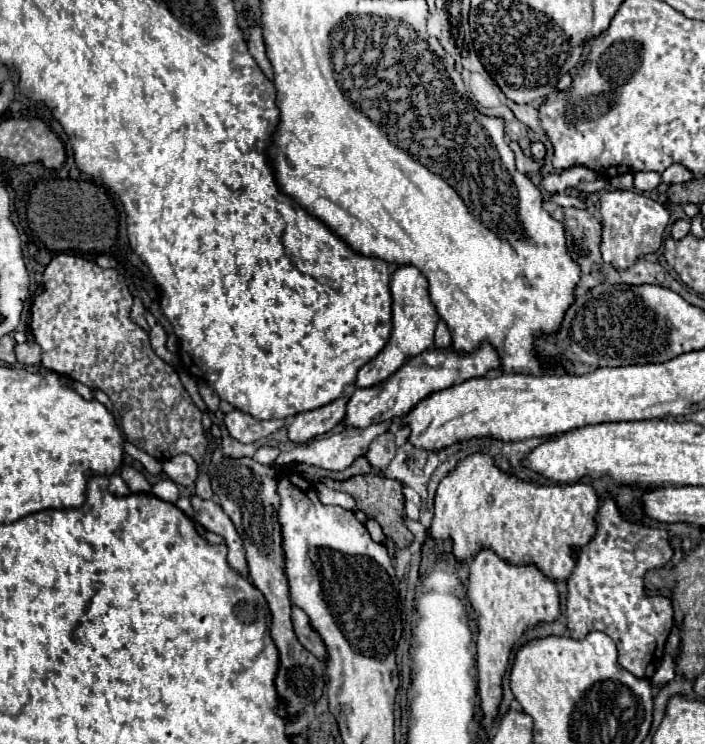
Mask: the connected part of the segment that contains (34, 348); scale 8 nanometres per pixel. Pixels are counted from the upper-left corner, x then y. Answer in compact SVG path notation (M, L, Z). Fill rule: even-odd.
M34 341L16 345L16 359L22 365L40 365L40 355L42 355L42 349Z

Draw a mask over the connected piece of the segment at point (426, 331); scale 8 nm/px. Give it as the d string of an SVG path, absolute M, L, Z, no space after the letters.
M398 265L390 279L390 293L392 293L392 335L390 335L390 341L372 361L368 361L358 371L358 379L356 379L358 387L372 387L372 385L382 383L394 371L398 371L408 359L434 347L434 329L438 323L438 313L430 301L426 277L414 265Z

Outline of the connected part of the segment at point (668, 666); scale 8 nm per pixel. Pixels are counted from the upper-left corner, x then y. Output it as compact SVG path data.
M665 655L660 664L658 669L656 669L656 673L654 673L654 677L650 679L652 685L658 687L658 689L668 685L675 677L675 660L672 656Z

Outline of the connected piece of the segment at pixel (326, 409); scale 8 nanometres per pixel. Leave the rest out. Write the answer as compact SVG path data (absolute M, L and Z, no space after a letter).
M340 397L314 411L298 413L294 423L288 427L288 437L294 443L306 443L318 435L332 431L346 417L346 401L348 397Z

